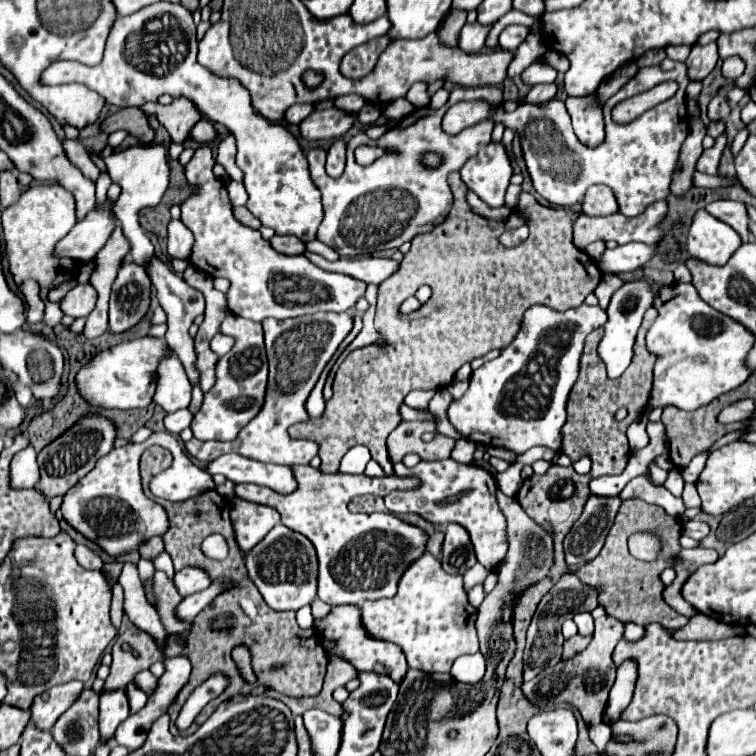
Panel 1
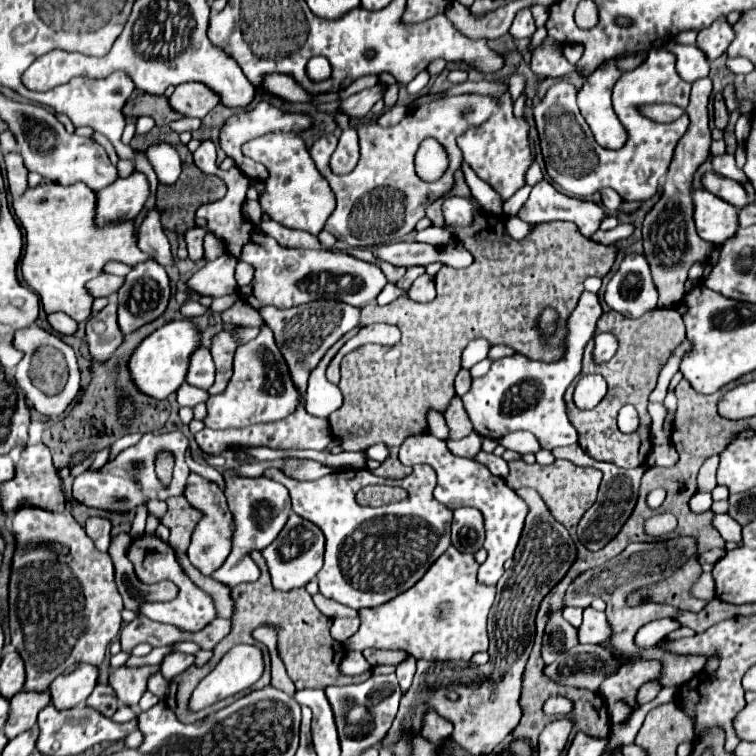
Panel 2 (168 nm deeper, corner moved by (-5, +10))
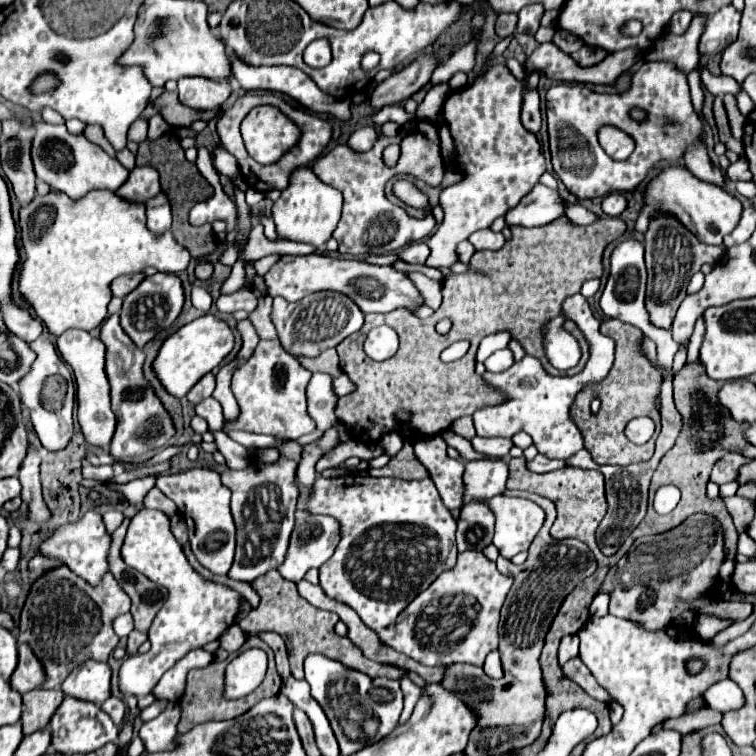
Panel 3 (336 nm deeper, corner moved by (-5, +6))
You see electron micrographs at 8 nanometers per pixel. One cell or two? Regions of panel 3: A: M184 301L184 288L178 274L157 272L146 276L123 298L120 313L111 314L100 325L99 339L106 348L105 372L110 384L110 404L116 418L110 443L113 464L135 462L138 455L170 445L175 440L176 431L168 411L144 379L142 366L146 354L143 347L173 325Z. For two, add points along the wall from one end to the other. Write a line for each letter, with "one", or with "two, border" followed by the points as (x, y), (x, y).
A: two, border (120, 313), (120, 327), (142, 349)

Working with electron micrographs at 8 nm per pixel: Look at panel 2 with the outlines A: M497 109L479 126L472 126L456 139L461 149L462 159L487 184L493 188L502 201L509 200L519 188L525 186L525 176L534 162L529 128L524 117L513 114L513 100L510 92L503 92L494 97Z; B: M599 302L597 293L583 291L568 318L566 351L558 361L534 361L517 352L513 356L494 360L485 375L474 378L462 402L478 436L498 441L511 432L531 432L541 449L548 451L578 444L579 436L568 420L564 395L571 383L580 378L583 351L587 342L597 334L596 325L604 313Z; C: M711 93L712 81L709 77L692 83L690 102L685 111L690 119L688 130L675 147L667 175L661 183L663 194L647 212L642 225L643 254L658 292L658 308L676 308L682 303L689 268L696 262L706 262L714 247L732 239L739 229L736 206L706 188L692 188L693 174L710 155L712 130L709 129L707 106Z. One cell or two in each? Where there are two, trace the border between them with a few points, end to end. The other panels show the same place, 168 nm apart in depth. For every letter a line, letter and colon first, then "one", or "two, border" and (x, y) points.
A: one
B: one
C: two, border (692, 188), (692, 217), (695, 231), (714, 246)

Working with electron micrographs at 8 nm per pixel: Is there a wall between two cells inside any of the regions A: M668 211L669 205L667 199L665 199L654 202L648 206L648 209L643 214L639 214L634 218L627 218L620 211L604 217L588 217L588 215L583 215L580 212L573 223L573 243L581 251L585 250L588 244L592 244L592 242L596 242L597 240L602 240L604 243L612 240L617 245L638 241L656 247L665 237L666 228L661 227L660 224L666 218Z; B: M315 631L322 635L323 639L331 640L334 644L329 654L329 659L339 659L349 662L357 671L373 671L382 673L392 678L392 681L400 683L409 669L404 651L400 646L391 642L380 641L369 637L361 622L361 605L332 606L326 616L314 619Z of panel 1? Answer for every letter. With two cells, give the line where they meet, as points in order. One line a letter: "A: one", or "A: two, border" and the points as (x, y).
A: one
B: one

